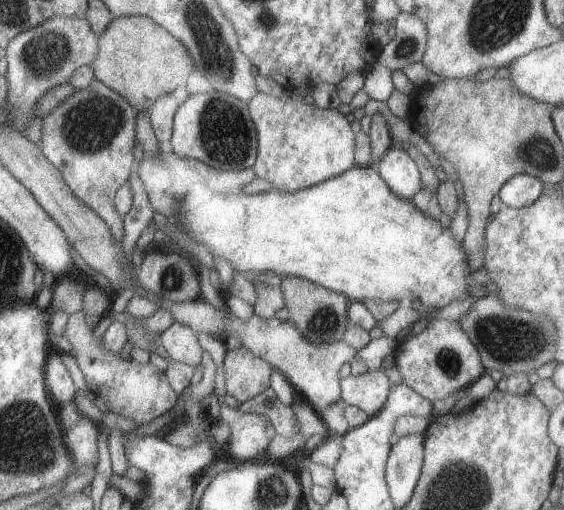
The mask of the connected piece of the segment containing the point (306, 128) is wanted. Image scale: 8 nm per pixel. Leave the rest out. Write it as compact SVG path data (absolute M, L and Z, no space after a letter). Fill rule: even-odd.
M261 92L248 103L248 108L258 133L258 156L252 170L257 177L271 182L273 189L299 191L341 175L356 165L356 136L350 126L351 118L343 116L339 110L311 106L290 93L275 98Z

